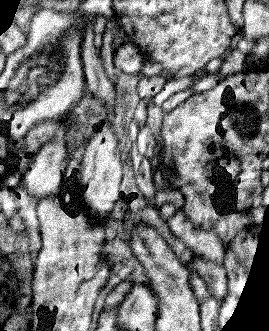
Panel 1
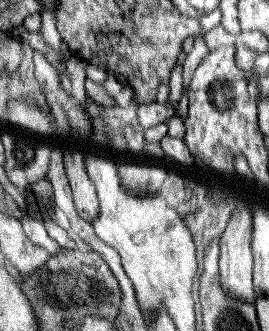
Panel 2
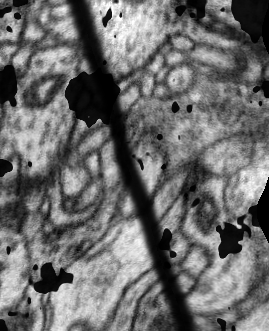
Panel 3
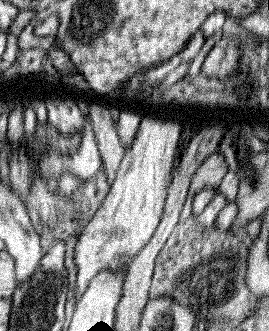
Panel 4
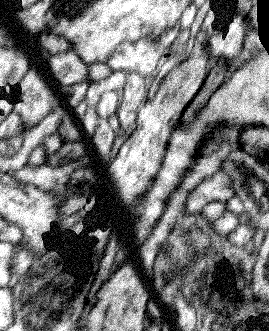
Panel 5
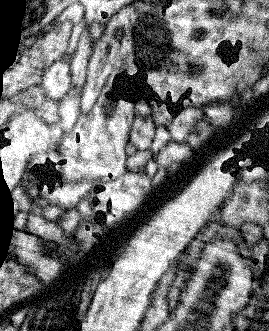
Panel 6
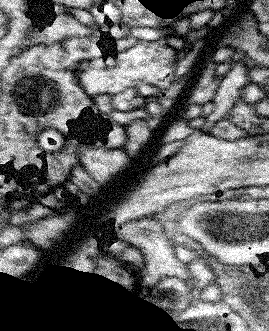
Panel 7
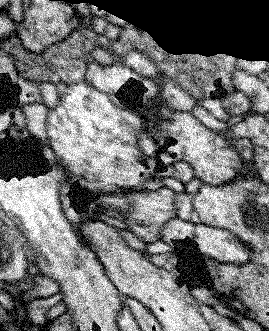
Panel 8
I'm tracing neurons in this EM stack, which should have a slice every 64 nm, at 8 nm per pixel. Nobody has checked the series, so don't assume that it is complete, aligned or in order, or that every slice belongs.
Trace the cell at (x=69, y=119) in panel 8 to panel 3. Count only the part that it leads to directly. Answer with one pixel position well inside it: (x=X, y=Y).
(x=74, y=183)

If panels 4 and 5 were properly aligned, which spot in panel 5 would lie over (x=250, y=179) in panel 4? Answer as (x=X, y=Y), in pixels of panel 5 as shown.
(x=256, y=200)

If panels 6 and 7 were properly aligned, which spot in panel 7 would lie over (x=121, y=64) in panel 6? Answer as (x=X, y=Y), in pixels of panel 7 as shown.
(x=70, y=69)

